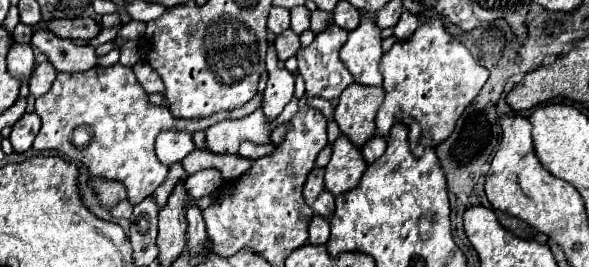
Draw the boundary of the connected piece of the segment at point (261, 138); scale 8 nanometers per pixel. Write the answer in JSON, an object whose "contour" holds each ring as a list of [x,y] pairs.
{"contour":[[[262,107],[242,119],[226,119],[212,125],[206,131],[206,145],[212,153],[236,153],[244,141],[256,145],[272,143],[270,135],[274,131],[274,121],[270,121]]]}

